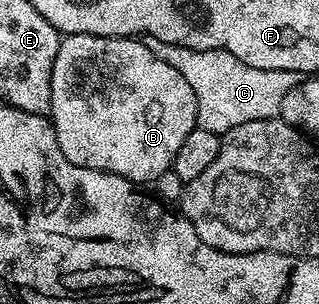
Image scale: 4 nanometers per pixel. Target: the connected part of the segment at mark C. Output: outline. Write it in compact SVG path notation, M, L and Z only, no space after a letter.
M151 38L145 40L145 45L192 85L198 106L198 126L221 136L236 129L236 125L244 125L244 121L275 118L281 112L284 97L288 97L289 91L296 89L300 81L300 76L291 71L252 69L252 65L236 61L227 51L197 51Z

